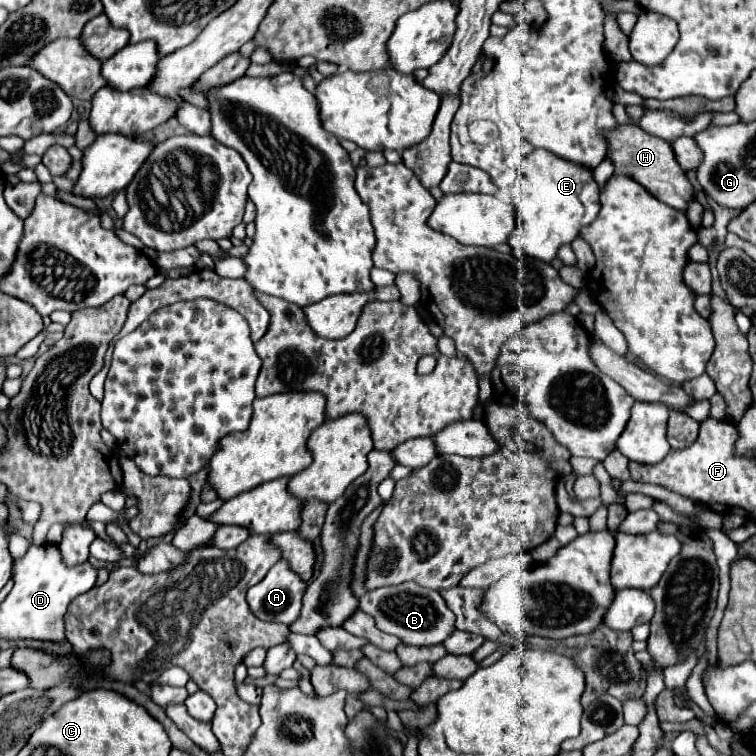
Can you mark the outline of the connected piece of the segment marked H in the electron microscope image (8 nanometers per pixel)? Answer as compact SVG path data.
M635 123L617 125L615 131L607 133L607 139L609 139L609 157L615 163L615 173L631 175L659 201L663 201L679 211L687 211L689 203L695 199L695 189L689 183L689 179L685 177L683 169L679 169L675 153L671 151L671 143L645 133Z

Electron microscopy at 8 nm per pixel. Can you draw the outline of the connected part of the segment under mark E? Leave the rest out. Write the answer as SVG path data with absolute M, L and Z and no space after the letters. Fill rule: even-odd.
M533 149L519 165L519 177L511 185L511 201L517 221L515 233L508 241L513 255L523 260L535 257L547 263L557 257L557 249L563 243L571 243L585 225L591 225L601 209L593 171L545 149Z

